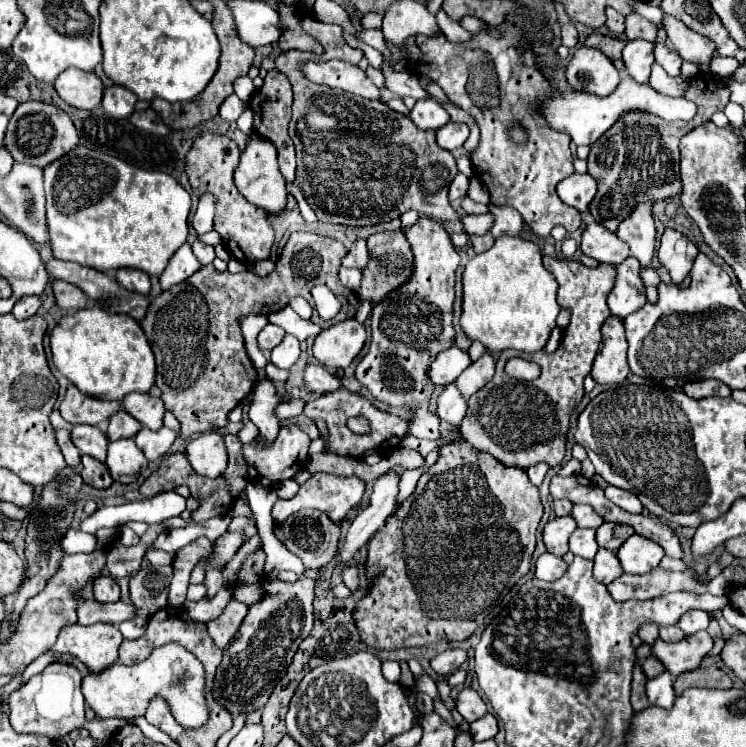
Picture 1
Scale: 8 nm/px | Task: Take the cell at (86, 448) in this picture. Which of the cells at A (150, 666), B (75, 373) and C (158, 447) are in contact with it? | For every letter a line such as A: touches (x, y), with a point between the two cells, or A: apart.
A: apart
B: apart
C: apart

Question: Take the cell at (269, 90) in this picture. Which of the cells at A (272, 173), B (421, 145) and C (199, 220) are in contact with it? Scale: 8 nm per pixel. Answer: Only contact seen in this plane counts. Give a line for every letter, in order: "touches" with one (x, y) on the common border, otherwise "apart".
A: touches (277, 153)
B: touches (293, 147)
C: apart

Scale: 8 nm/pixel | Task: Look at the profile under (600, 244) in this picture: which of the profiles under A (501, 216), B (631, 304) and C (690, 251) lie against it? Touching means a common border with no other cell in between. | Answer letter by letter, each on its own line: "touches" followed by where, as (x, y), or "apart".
A: apart
B: touches (622, 261)
C: apart

